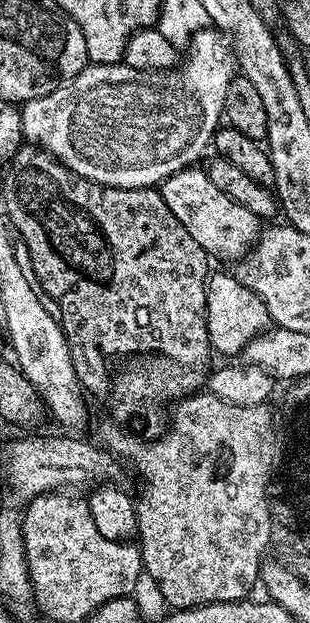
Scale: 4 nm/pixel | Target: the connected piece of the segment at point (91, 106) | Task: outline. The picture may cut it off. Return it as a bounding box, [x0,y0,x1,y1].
[20,26,238,190]

